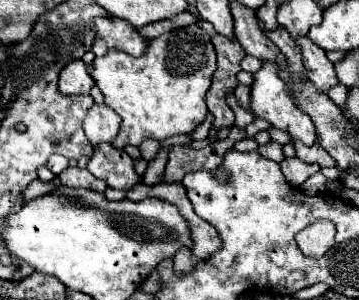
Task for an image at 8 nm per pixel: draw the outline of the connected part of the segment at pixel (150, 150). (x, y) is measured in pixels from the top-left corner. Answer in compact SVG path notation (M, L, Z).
M145 139L145 141L139 145L139 151L141 151L141 155L143 155L145 161L151 161L151 159L157 155L157 151L159 151L159 141Z

